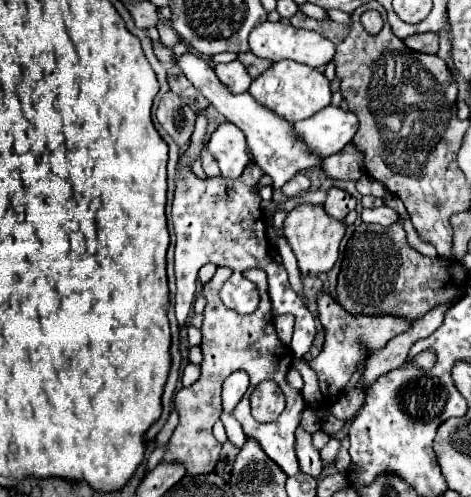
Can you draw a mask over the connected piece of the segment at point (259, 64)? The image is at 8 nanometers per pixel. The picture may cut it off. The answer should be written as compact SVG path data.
M253 52L239 54L239 60L245 64L245 68L249 70L249 76L251 78L257 78L261 72L265 72L267 68L271 68L271 62L263 60L263 58L257 58Z

